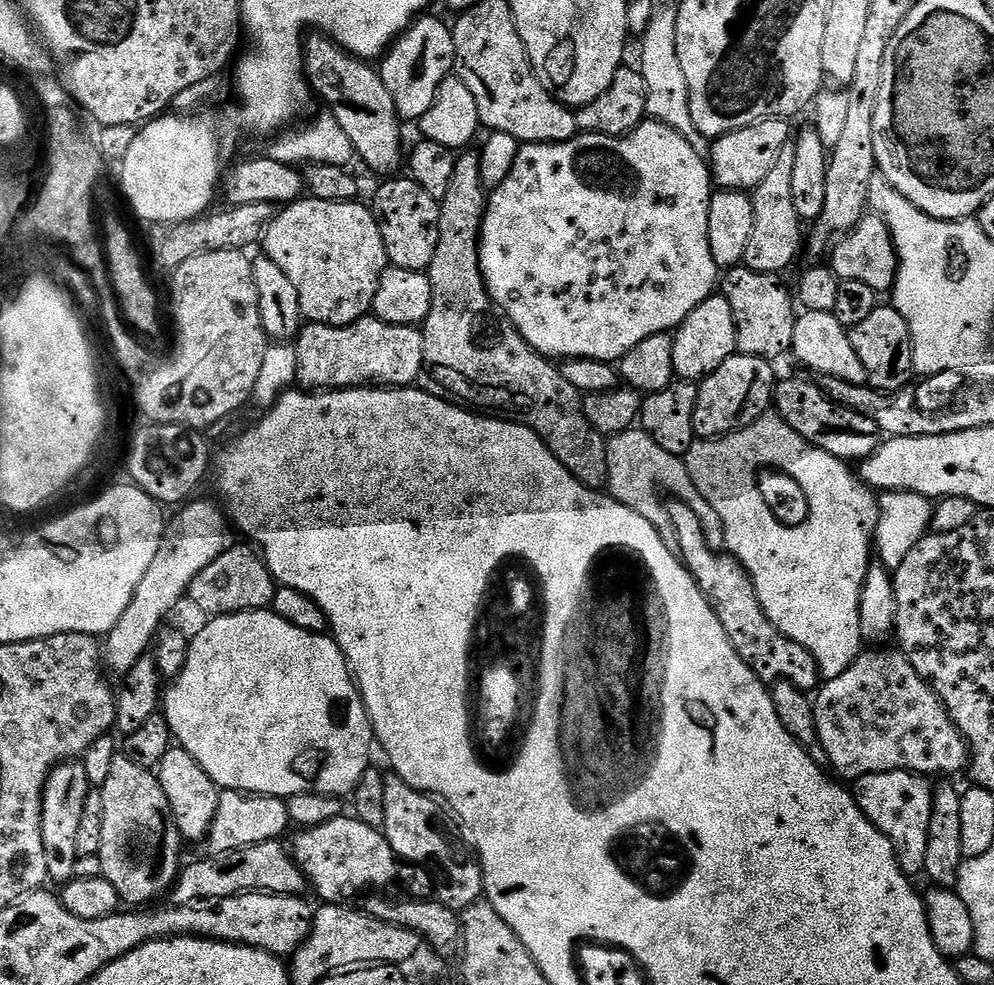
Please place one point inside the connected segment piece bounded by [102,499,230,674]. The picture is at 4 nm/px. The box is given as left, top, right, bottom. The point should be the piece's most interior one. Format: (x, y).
(199, 533)

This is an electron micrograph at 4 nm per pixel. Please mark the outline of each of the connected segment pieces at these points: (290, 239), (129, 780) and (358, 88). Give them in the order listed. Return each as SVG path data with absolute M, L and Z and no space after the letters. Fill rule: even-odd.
M301 198L293 204L283 205L264 229L263 255L272 259L278 269L290 278L290 286L298 290L300 315L305 321L341 328L361 320L372 312L378 282L390 265L386 254L386 242L382 242L382 230L378 230L378 222L371 207L367 203L360 203Z
M117 754L110 764L109 777L100 785L100 813L102 824L99 834L100 873L118 892L123 905L140 908L153 903L158 896L164 895L175 884L182 867L180 844L182 837L173 823L169 810L169 800L162 790L159 777L151 770L138 766L122 754Z
M312 34L305 39L304 70L313 93L332 107L330 115L346 130L346 138L350 138L358 160L380 178L395 177L406 160L406 148L400 145L402 121L379 71L369 61L358 59L323 34Z

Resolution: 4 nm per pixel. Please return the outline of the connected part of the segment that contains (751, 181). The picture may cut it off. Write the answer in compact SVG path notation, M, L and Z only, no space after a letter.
M784 118L760 120L745 128L717 136L710 144L710 167L715 187L720 190L754 190L770 174L770 166L782 154L782 146L790 143L789 121Z

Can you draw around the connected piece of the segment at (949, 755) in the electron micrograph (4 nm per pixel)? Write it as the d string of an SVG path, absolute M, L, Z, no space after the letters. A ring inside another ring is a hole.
M876 646L873 652L861 651L860 655L838 678L824 680L814 696L813 712L818 738L829 755L830 768L837 777L855 782L864 776L879 772L945 772L952 778L955 772L969 767L968 741L954 726L944 703L910 666L903 652L895 647Z

